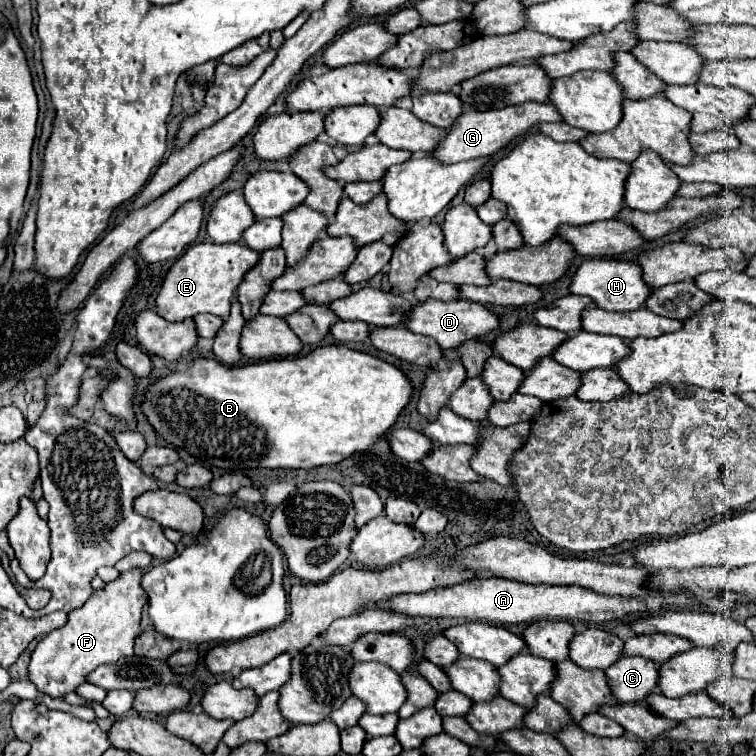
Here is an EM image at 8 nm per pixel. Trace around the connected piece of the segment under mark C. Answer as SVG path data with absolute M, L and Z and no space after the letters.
M620 656L616 664L608 666L606 680L612 696L626 702L644 702L644 698L656 688L658 668L652 660L640 656Z

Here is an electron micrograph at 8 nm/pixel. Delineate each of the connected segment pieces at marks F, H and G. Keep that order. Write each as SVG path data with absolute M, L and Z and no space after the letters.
M140 568L122 572L118 580L98 588L82 608L70 612L68 622L62 628L52 630L38 642L28 664L28 678L40 692L60 698L74 692L76 686L84 682L84 676L100 664L114 664L120 656L134 654L134 640L142 632L142 608L148 604L146 592L140 584L142 574Z
M594 258L580 264L576 274L570 282L570 292L588 296L594 300L594 304L602 310L636 310L644 306L644 300L650 294L650 288L642 280L642 270L634 262L624 260L606 260L606 258Z
M524 102L520 106L508 106L502 110L486 110L486 112L462 112L450 132L446 134L446 138L436 146L436 150L432 150L430 154L440 162L440 164L454 164L454 162L462 162L462 160L476 160L476 158L486 158L492 156L496 150L504 148L506 144L510 144L514 138L522 136L524 132L528 132L532 126L536 126L538 122L558 122L562 120L560 114L556 112L556 108L550 102Z

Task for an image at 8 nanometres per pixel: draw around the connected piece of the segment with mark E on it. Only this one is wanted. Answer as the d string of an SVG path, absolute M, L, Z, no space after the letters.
M194 242L188 250L170 266L168 274L156 296L156 310L168 322L180 322L192 318L194 314L214 314L222 320L228 318L230 300L236 294L236 286L242 282L244 274L258 262L260 254L250 250L240 242L230 244L212 244L212 242Z

